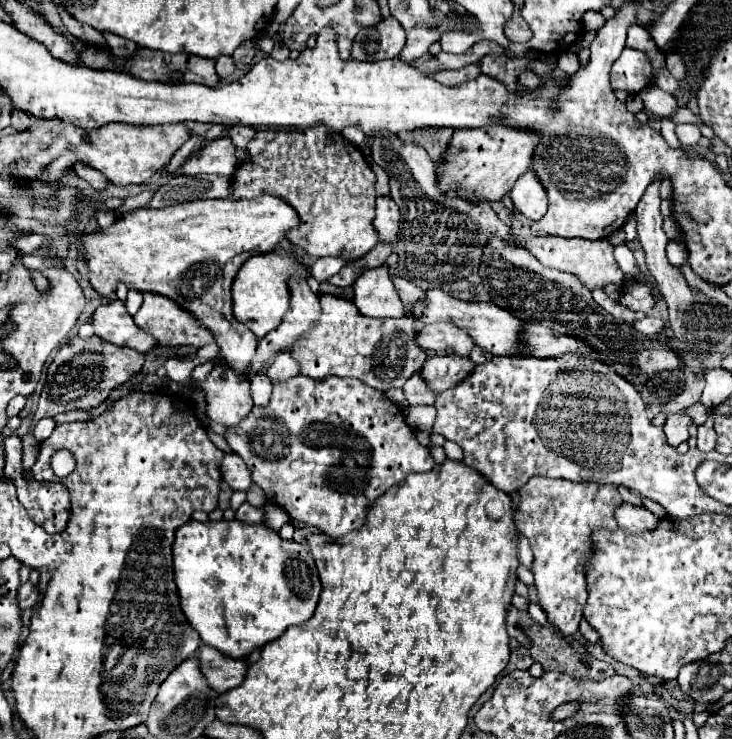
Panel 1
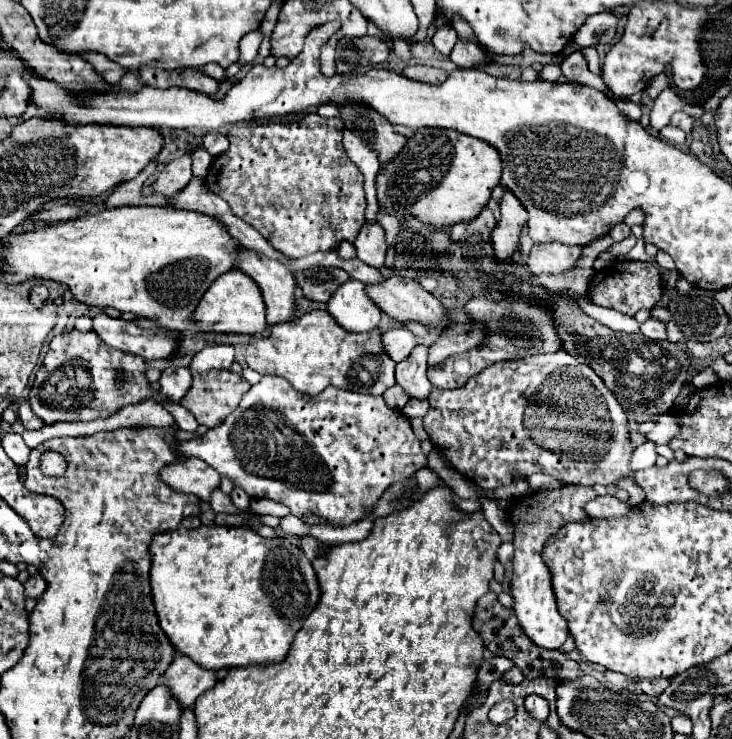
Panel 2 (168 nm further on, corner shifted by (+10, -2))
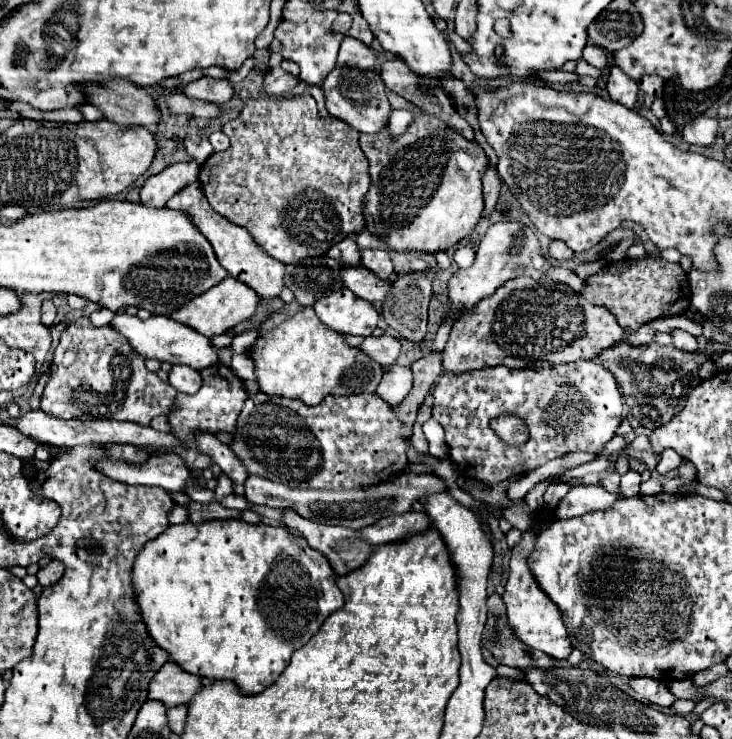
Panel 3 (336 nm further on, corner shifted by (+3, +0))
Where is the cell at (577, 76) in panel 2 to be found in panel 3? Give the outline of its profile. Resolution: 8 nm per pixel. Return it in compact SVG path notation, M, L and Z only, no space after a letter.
M588 43L588 45L584 47L584 59L586 59L592 67L602 69L602 67L606 67L608 55L606 55L606 51L604 51L602 47L598 47L598 45L594 45L594 43Z

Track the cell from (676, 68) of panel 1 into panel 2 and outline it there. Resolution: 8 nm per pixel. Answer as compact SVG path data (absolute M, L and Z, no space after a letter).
M665 73L657 75L657 77L649 83L649 87L647 87L647 95L649 95L649 99L657 99L657 95L659 95L663 89L667 89L667 87L669 87L669 79L667 79L667 75L665 75Z

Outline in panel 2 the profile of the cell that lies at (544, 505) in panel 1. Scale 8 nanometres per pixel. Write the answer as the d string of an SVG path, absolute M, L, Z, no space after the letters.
M565 485L563 489L549 489L549 491L537 491L533 495L527 495L519 501L515 501L511 509L511 523L515 525L515 557L513 557L513 581L511 581L511 597L513 597L513 613L519 619L519 625L523 633L537 645L545 649L559 649L565 639L569 637L567 623L557 611L553 587L551 587L551 575L545 567L545 561L541 557L541 549L545 539L553 535L559 527L571 523L571 521L587 521L583 505L597 497L597 493L591 487L583 485Z

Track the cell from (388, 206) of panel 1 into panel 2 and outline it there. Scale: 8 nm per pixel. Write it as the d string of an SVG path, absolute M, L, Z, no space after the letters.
M379 223L363 225L361 233L355 239L355 247L357 247L357 257L363 263L367 263L369 267L375 267L375 269L383 269L387 243L385 243L383 227Z

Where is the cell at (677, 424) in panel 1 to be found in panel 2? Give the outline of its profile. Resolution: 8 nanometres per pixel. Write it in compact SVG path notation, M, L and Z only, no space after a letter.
M645 441L643 445L639 445L631 457L631 463L629 463L629 469L631 471L641 471L641 469L647 469L647 467L653 467L655 465L655 459L657 459L657 453L655 453L655 443L651 441Z

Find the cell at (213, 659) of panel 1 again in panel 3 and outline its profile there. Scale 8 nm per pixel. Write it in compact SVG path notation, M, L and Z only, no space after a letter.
M174 661L164 663L164 669L160 669L148 687L148 699L158 699L166 703L168 707L184 705L188 703L200 689L202 689L202 677L196 677L194 673L186 673L176 665Z

